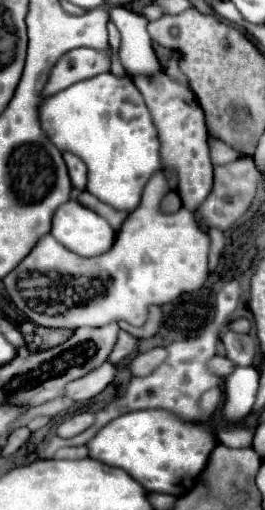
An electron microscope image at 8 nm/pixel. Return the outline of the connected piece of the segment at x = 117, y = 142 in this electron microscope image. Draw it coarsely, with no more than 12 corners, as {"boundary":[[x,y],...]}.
{"boundary":[[102,73],[38,107],[86,189],[134,211],[160,169],[130,77]]}

